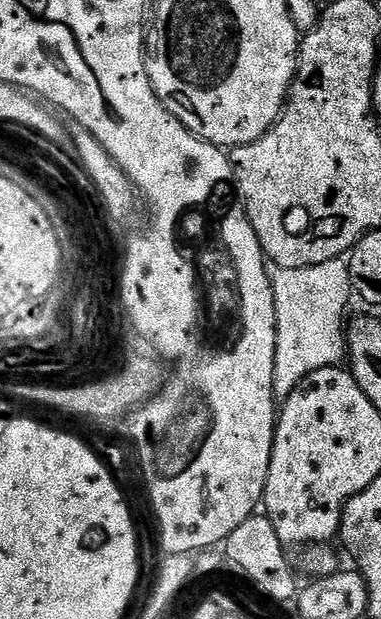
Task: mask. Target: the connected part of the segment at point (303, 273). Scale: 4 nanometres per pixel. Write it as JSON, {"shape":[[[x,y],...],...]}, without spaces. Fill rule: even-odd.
{"shape":[[[337,257],[336,259],[328,259],[328,263],[316,263],[312,267],[296,267],[292,268],[277,268],[271,276],[271,285],[273,287],[274,306],[277,313],[277,347],[276,357],[274,359],[273,367],[273,391],[277,400],[286,400],[292,391],[296,391],[296,387],[300,387],[300,383],[304,379],[308,379],[308,375],[312,375],[312,371],[320,371],[321,369],[332,369],[341,366],[347,360],[348,354],[346,351],[346,334],[348,332],[347,326],[344,322],[347,320],[346,308],[352,302],[352,290],[350,287],[350,276],[348,275],[349,260],[346,257]]]}

